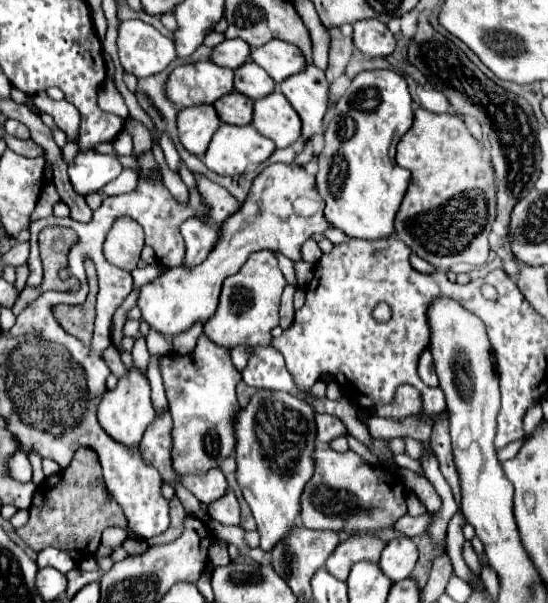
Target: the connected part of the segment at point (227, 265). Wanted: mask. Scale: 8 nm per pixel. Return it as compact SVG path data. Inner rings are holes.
M276 162L266 166L252 182L242 206L218 226L218 242L207 259L191 269L168 268L162 276L142 286L138 306L142 318L164 336L176 336L194 320L206 320L214 314L222 282L236 274L252 252L282 252L290 260L302 260L302 244L314 234L324 234L332 224L324 218L324 202L316 190L316 178L302 166Z

